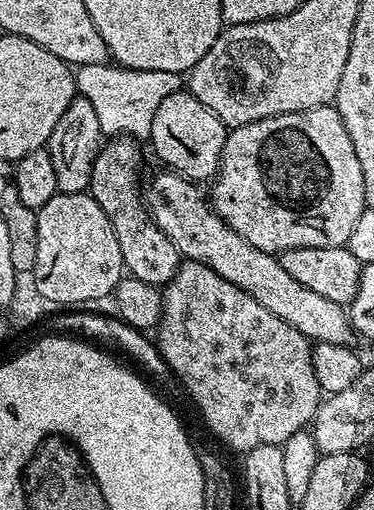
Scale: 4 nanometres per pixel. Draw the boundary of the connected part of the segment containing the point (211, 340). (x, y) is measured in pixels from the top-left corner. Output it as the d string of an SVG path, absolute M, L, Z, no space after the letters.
M183 261L177 272L172 276L172 280L166 283L161 293L162 316L159 318L156 327L156 335L158 334L158 338L156 337L157 348L164 356L171 375L182 381L183 388L190 393L191 400L198 405L198 410L202 413L207 428L228 449L245 452L252 448L260 448L260 444L281 446L283 442L288 440L288 436L296 436L296 432L307 429L313 423L318 414L318 407L324 401L324 395L316 380L316 368L312 368L312 343L309 338L305 338L303 334L296 332L296 328L292 328L292 324L280 320L280 316L272 316L272 312L268 312L268 308L264 308L264 304L260 304L260 300L252 300L252 296L248 296L248 292L236 288L236 284L228 284L228 280L224 280L224 276L216 276L216 272L212 272L212 268L208 268L208 264L203 262Z

